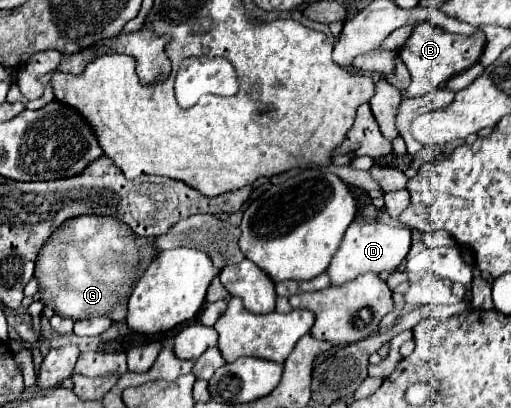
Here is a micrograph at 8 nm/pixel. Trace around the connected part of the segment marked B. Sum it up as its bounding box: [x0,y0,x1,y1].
[400,22,486,98]

